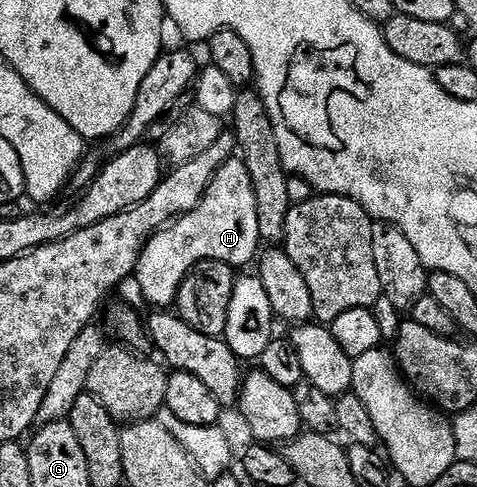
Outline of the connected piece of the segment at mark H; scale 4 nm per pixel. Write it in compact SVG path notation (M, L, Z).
M233 157L226 161L226 165L222 165L222 169L218 169L214 181L210 181L210 189L206 189L202 201L193 211L181 215L148 240L134 272L134 283L140 286L141 297L152 306L152 309L168 309L175 304L182 281L188 276L190 269L194 269L194 265L209 259L229 263L232 268L241 269L240 267L246 266L251 259L253 262L257 258L261 247L254 185L250 185L250 173L246 173L244 162L239 157Z

